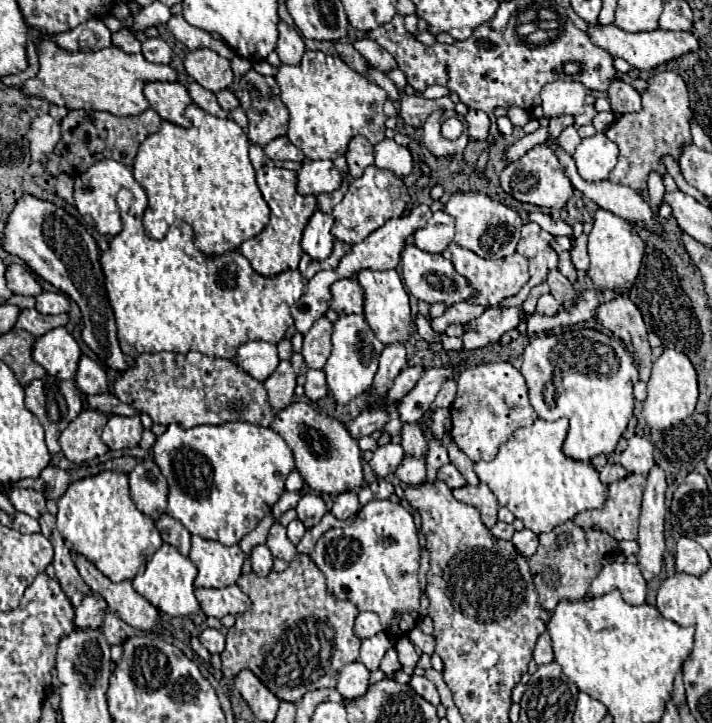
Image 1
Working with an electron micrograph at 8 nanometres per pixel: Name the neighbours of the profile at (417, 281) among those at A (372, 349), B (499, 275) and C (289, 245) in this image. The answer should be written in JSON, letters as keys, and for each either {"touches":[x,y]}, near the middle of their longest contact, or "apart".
{"A":"apart","B":{"touches":[460,275]},"C":"apart"}

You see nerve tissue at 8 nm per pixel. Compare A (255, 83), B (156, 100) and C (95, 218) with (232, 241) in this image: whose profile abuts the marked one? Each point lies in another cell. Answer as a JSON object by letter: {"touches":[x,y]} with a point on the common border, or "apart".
{"A":{"touches":[247,136]},"B":{"touches":[186,116]},"C":{"touches":[139,185]}}

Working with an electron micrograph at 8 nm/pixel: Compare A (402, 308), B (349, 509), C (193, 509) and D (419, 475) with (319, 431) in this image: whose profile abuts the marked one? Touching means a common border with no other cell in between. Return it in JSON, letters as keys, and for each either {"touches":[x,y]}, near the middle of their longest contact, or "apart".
{"A":"apart","B":{"touches":[345,491]},"C":{"touches":[285,443]},"D":"apart"}

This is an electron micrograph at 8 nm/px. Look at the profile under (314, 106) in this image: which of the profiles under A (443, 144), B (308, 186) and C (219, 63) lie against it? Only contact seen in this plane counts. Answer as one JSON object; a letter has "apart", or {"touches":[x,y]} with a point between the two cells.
{"A":"apart","B":{"touches":[319,159]},"C":"apart"}

